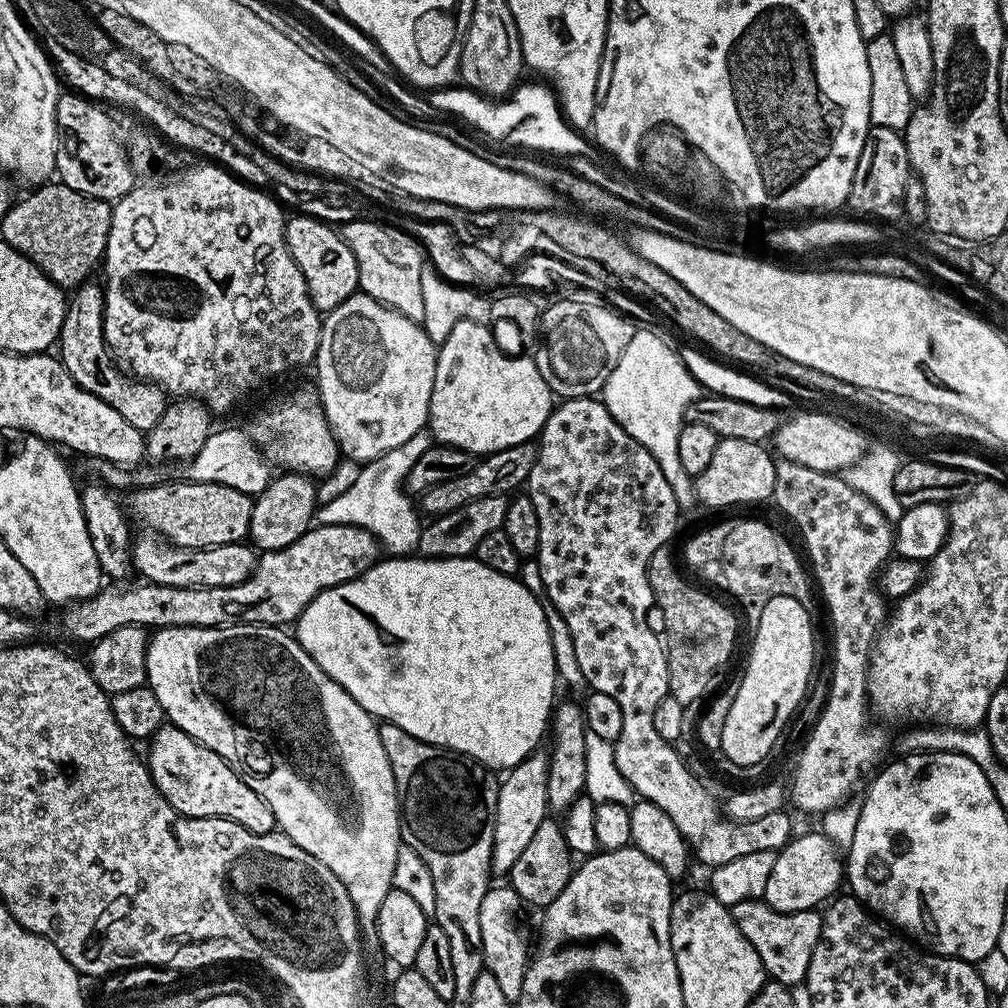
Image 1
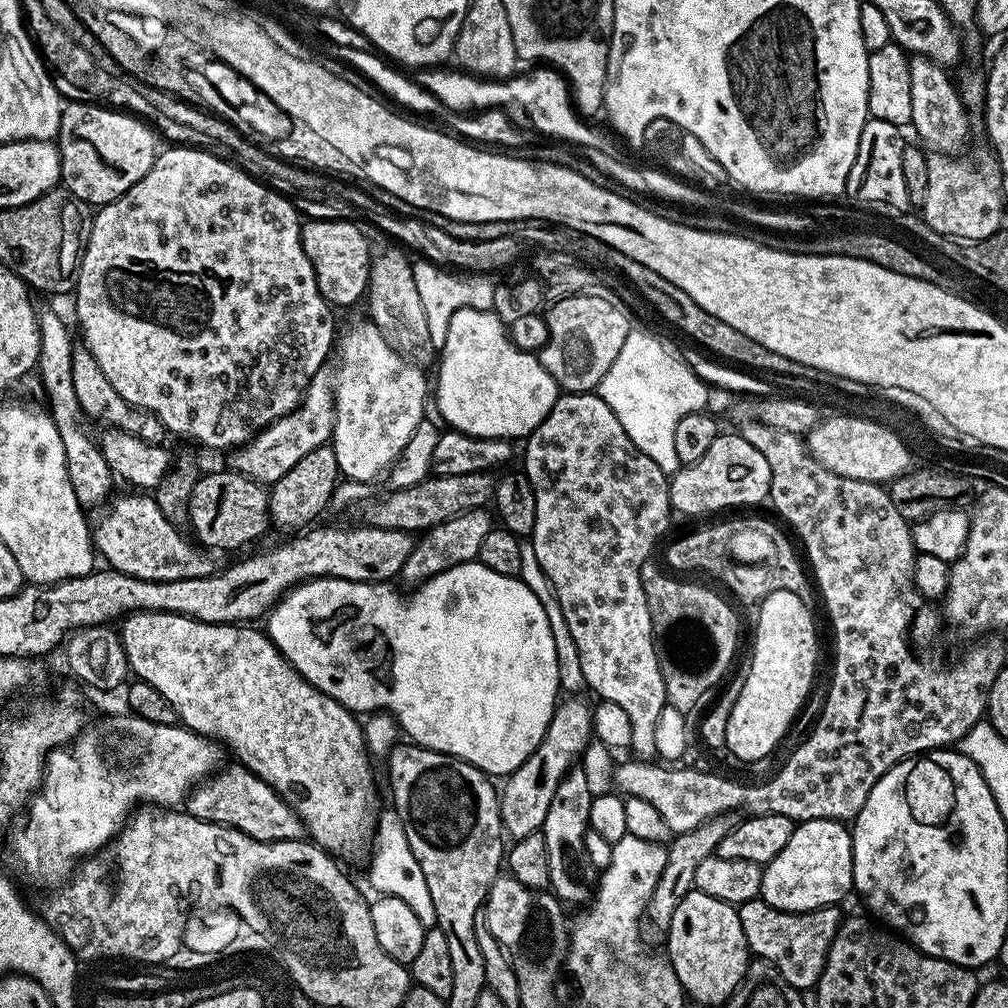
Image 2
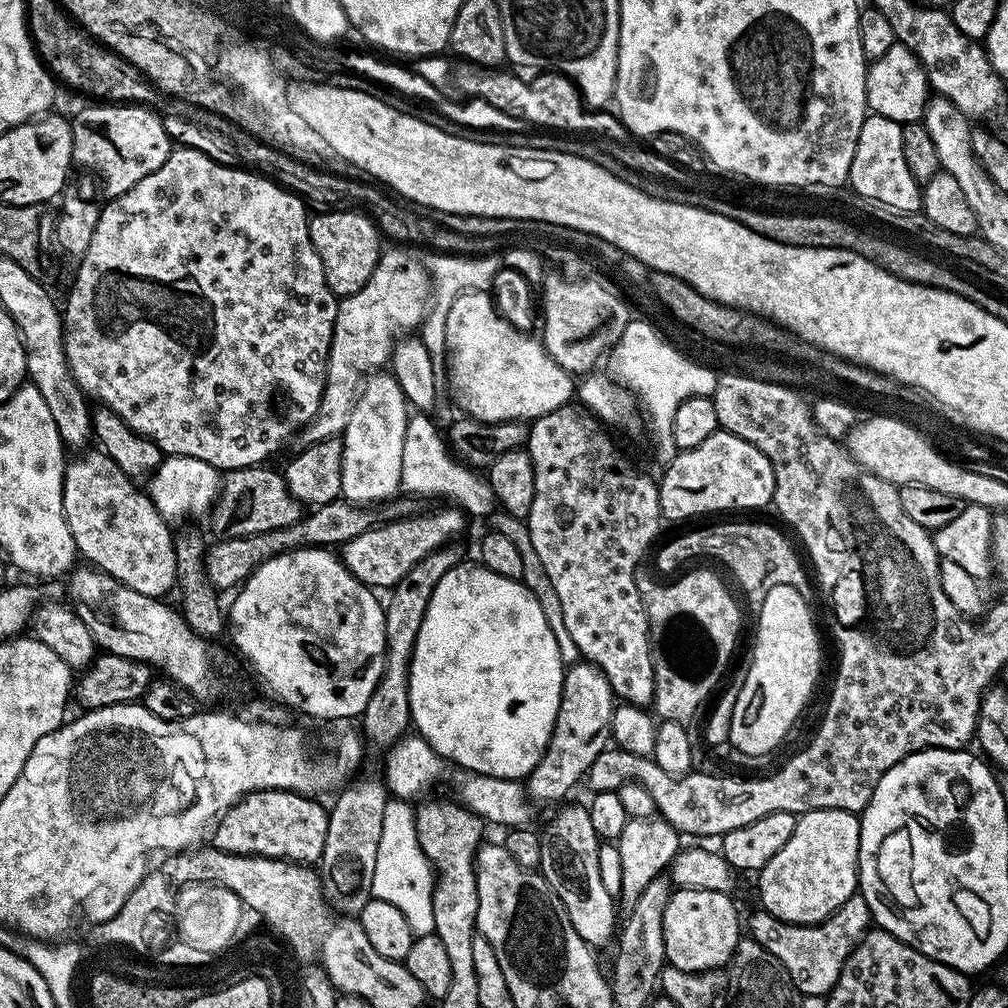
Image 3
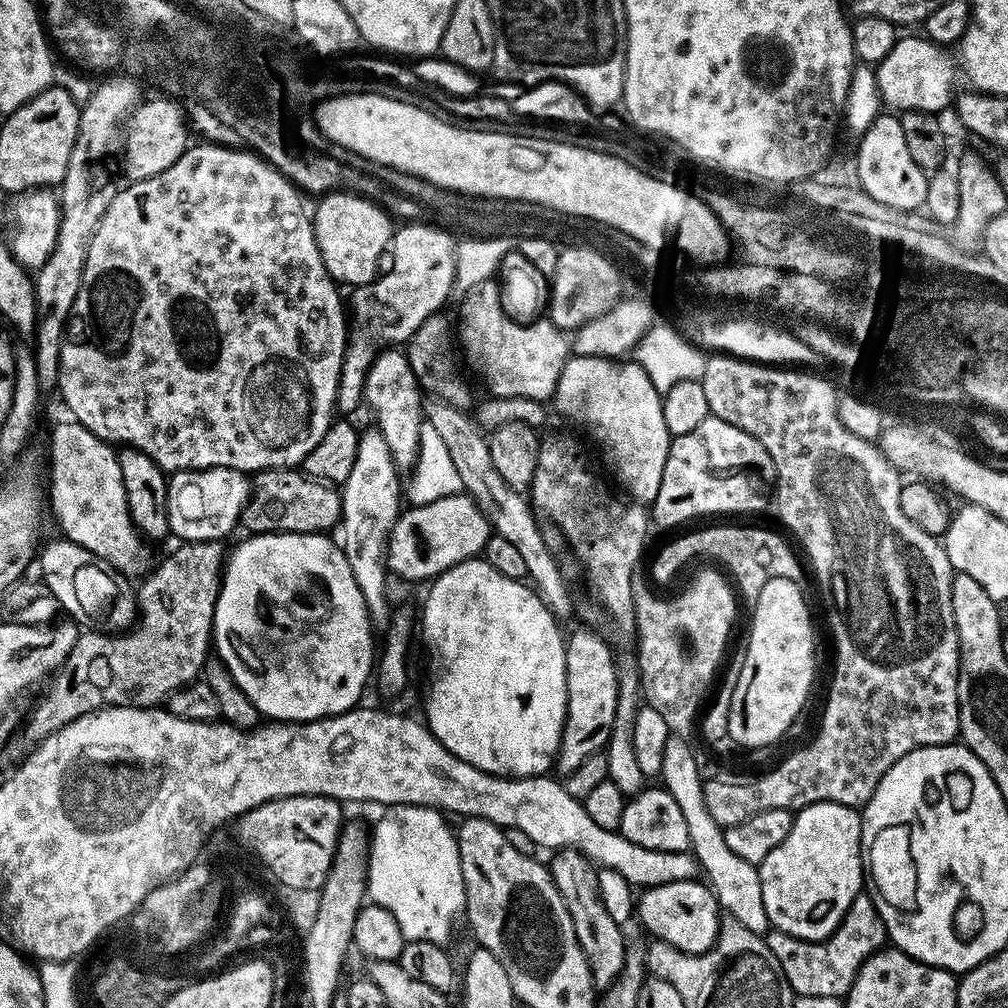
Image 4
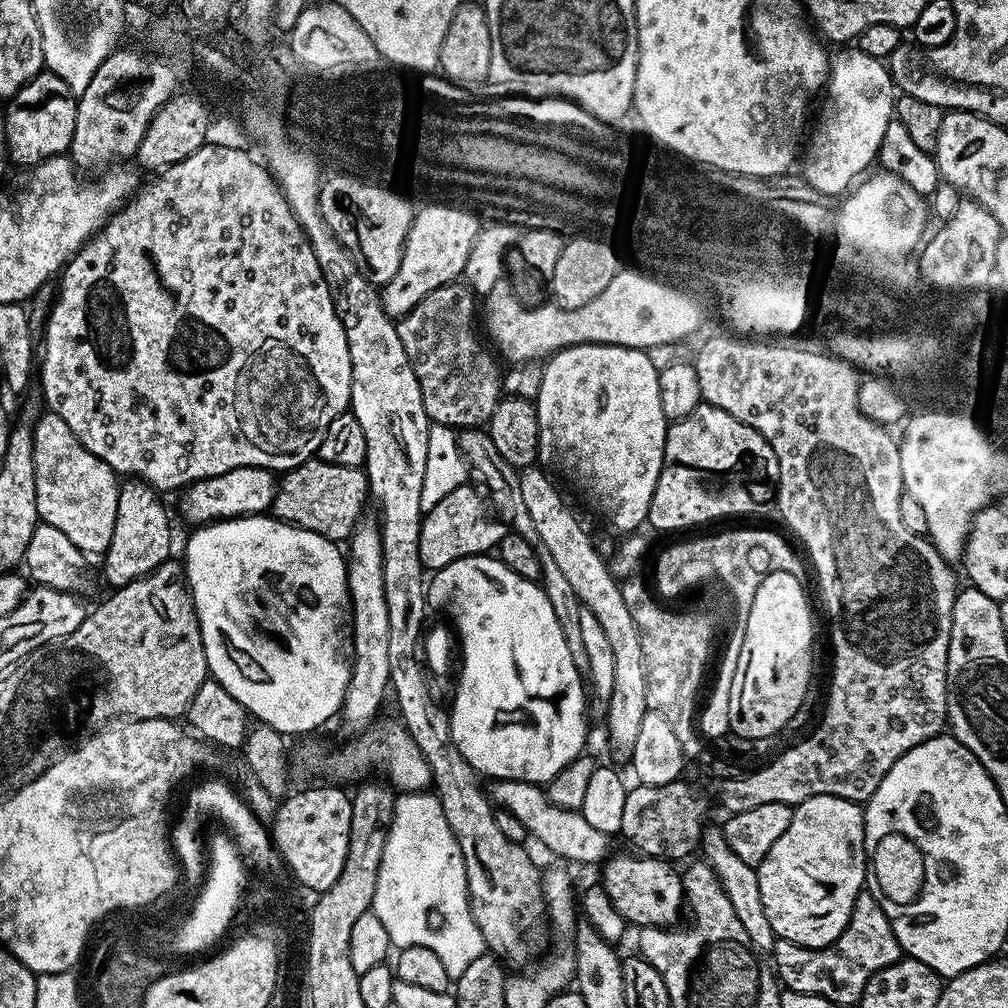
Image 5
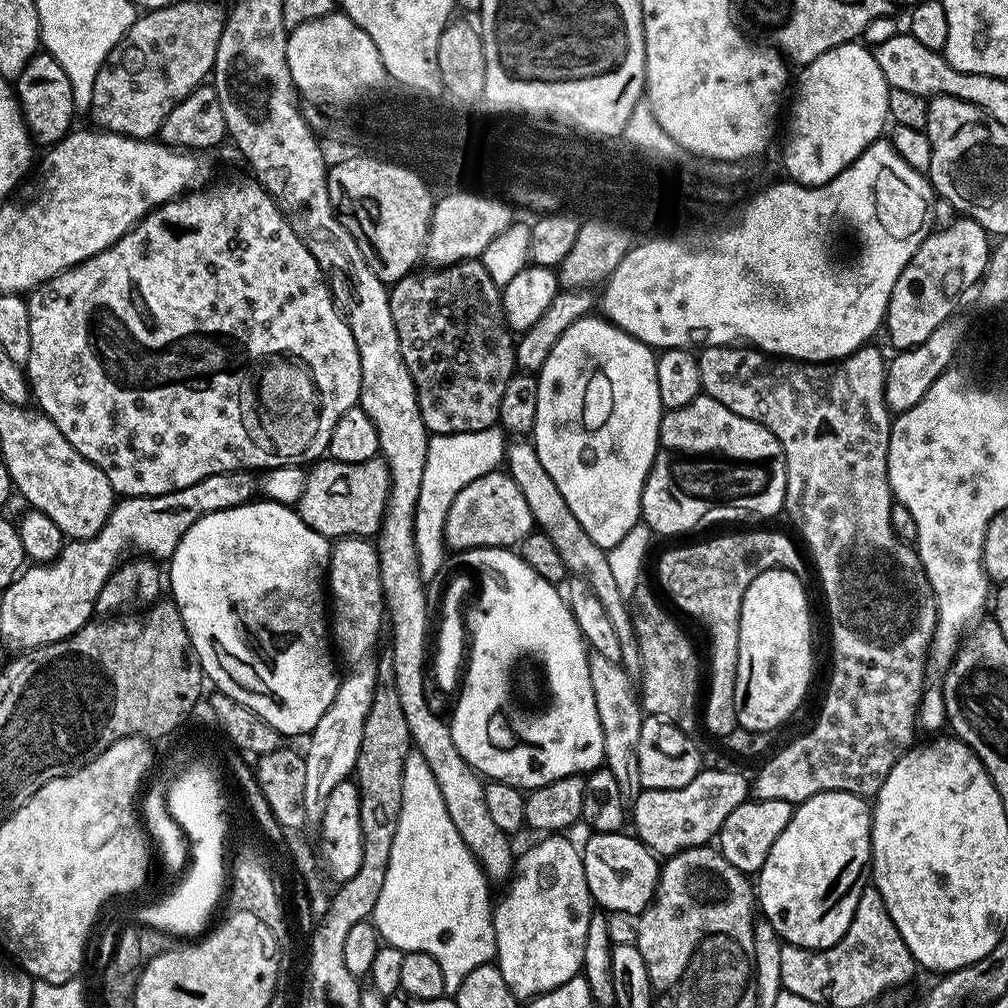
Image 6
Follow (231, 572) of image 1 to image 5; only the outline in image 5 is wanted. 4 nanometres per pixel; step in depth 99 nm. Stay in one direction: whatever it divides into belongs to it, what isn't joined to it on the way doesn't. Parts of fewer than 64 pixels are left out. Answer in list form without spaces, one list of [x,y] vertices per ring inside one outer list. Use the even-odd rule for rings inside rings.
[[[51,410],[45,411],[37,422],[33,448],[39,519],[50,526],[58,526],[58,530],[86,554],[103,554],[110,546],[114,518],[118,514],[117,472],[106,466],[102,458],[90,454],[90,450],[74,438],[74,430]]]

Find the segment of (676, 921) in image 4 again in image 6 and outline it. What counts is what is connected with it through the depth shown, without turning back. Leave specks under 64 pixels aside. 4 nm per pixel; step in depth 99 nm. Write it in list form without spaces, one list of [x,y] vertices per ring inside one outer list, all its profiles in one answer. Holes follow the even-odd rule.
[[[627,831],[618,832],[592,832],[589,840],[582,844],[582,855],[584,858],[584,869],[586,870],[586,886],[590,886],[590,894],[593,901],[605,913],[625,912],[631,918],[639,917],[652,902],[656,894],[656,884],[660,881],[661,861],[655,852],[652,852],[647,846],[640,841],[635,835]]]

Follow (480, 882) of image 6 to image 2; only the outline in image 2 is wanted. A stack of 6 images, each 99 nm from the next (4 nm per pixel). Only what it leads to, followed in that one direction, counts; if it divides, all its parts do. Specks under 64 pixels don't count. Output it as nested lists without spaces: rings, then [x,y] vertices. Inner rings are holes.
[[[394,810],[387,811],[379,813],[374,833],[374,849],[370,854],[372,869],[368,872],[368,880],[372,883],[373,893],[402,898],[402,902],[406,902],[406,906],[410,906],[410,910],[418,914],[418,922],[426,926],[435,925],[434,902],[430,899],[430,890],[426,887],[426,874],[422,874],[422,866],[418,866],[418,858],[414,858],[410,842],[406,842],[406,830],[402,830],[398,814]]]

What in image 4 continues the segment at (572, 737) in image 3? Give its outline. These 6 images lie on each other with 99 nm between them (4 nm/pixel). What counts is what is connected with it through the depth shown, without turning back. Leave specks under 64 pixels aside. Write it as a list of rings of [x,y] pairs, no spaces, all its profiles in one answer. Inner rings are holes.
[[[580,628],[564,645],[566,658],[566,718],[560,739],[560,751],[554,761],[555,771],[567,778],[590,758],[590,754],[607,749],[610,730],[614,730],[614,714],[618,710],[618,660],[612,648],[596,632]]]

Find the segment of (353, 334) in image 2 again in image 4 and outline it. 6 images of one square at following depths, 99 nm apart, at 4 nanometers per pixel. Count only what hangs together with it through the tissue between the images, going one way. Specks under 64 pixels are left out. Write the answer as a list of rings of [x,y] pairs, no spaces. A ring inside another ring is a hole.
[[[375,438],[369,442],[361,442],[358,446],[358,454],[354,458],[354,470],[350,470],[350,478],[342,485],[342,499],[340,502],[340,514],[342,523],[339,525],[339,543],[346,554],[346,562],[350,562],[350,570],[354,574],[354,582],[358,582],[358,590],[362,592],[362,598],[366,604],[368,617],[372,619],[373,625],[377,629],[383,630],[388,627],[388,580],[390,573],[386,563],[388,555],[388,536],[392,533],[392,527],[396,524],[396,518],[402,511],[400,504],[400,492],[402,496],[402,480],[398,475],[398,469],[394,458],[390,454],[390,448],[386,446],[383,438]]]

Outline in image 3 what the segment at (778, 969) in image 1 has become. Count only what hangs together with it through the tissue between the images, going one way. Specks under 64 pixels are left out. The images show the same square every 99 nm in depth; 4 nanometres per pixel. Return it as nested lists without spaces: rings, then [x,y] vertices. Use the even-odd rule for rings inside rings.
[[[859,894],[853,896],[832,916],[827,916],[821,924],[791,924],[785,920],[774,918],[774,914],[756,910],[752,917],[747,917],[746,932],[751,939],[758,941],[767,952],[774,954],[782,966],[786,966],[786,974],[790,974],[792,985],[801,997],[827,997],[842,974],[842,966],[852,949],[864,939],[873,923],[870,906],[866,906],[866,898]]]

